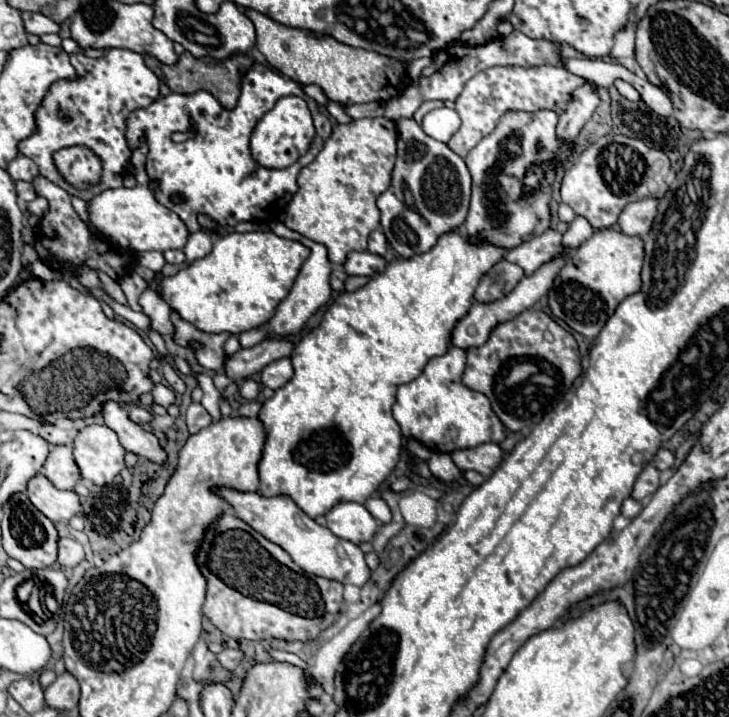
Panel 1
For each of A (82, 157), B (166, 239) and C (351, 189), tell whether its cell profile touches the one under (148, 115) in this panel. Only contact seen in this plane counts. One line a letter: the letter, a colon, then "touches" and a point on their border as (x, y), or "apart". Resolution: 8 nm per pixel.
A: apart
B: touches (172, 211)
C: touches (300, 172)

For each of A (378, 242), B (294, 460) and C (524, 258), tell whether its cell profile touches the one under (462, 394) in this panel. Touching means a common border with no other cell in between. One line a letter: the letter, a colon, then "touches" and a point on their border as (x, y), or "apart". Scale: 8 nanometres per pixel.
A: apart
B: touches (407, 383)
C: apart

